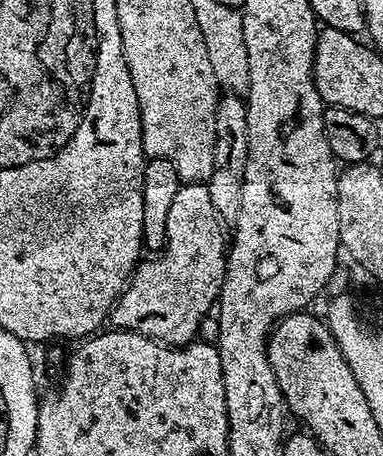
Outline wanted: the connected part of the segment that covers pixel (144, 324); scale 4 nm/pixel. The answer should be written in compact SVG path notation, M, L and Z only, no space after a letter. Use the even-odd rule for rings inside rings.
M204 183L180 186L166 217L164 249L149 263L141 262L132 272L127 287L112 306L111 326L145 335L170 347L193 342L200 322L217 306L224 284L226 235L224 239L223 229L221 217L210 202L207 186Z

